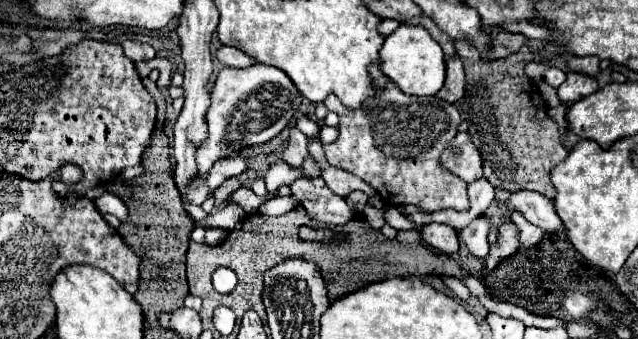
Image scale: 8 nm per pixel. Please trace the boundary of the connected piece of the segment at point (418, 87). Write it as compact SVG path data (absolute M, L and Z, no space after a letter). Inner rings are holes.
M400 25L392 35L388 35L380 49L380 59L382 73L388 75L408 95L436 95L438 89L444 85L444 51L420 25Z

